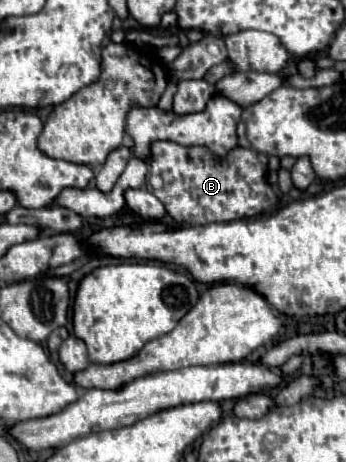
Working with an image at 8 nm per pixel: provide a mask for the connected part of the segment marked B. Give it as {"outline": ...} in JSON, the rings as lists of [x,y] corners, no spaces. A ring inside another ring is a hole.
{"outline":[[[156,141],[152,153],[150,173],[164,179],[162,191],[154,191],[154,195],[164,203],[166,213],[176,223],[200,227],[208,223],[222,223],[222,219],[244,219],[260,215],[276,203],[276,193],[266,183],[268,157],[264,153],[236,147],[224,159],[216,161],[208,149],[186,149],[170,141]],[[254,187],[260,187],[260,193],[254,195]]]}

